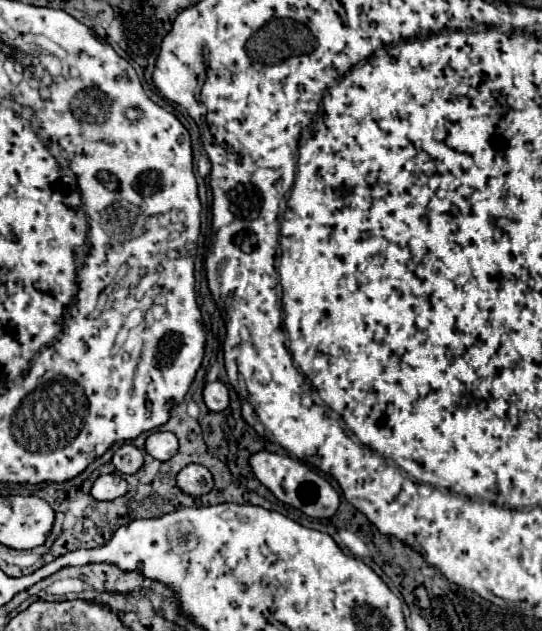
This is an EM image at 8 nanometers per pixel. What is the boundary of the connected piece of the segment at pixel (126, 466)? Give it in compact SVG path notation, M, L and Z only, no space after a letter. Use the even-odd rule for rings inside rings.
M123 444L115 450L113 458L111 458L113 466L123 472L123 474L135 474L141 466L143 466L143 454L137 446L133 444Z

